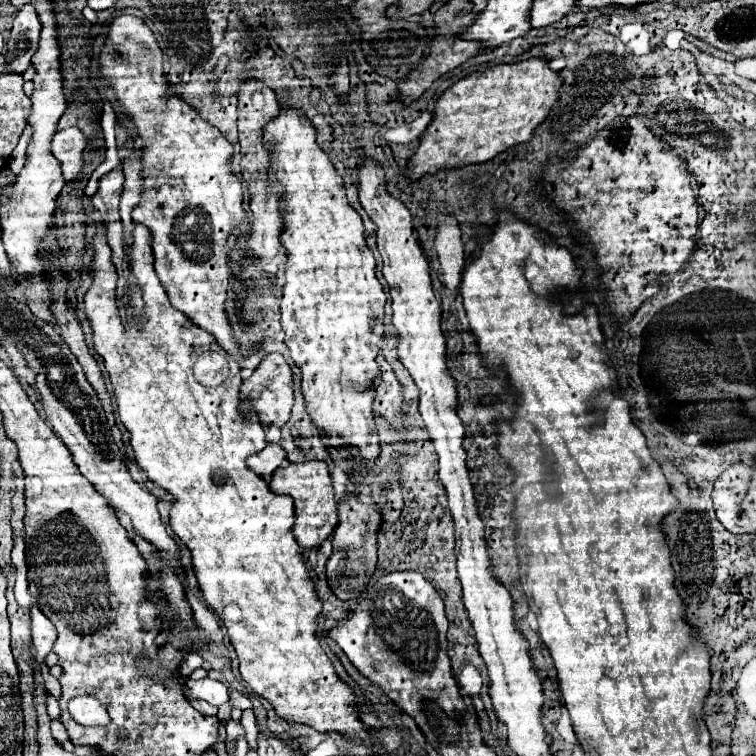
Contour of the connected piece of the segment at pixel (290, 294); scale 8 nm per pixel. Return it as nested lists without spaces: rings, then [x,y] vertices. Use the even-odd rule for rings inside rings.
[[[280,106],[278,118],[272,118],[264,126],[264,148],[268,150],[268,182],[280,184],[284,192],[278,196],[278,204],[284,218],[284,230],[280,240],[288,254],[286,284],[280,302],[282,328],[286,332],[286,346],[290,348],[292,362],[302,372],[302,392],[306,398],[306,410],[320,434],[344,436],[332,438],[330,446],[358,446],[364,460],[378,456],[378,430],[374,424],[372,400],[374,392],[368,386],[380,382],[380,368],[376,354],[382,342],[382,318],[386,294],[376,278],[376,260],[364,238],[364,224],[360,214],[348,204],[342,178],[336,174],[328,154],[316,142],[316,130],[310,118],[298,110]]]

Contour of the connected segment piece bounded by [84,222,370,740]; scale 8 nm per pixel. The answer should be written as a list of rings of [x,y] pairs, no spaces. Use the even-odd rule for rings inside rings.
[[[134,222],[132,244],[126,246],[128,264],[124,266],[124,274],[130,274],[136,284],[124,288],[122,308],[126,310],[126,320],[122,320],[116,296],[118,268],[112,262],[106,228],[96,224],[96,234],[92,238],[94,262],[88,270],[90,288],[84,294],[84,312],[92,326],[94,350],[102,356],[104,368],[110,376],[118,404],[118,416],[130,434],[134,458],[156,486],[174,496],[170,506],[170,528],[190,548],[202,596],[212,612],[228,628],[230,642],[240,660],[242,680],[258,696],[266,698],[276,714],[288,722],[310,724],[318,732],[340,732],[350,738],[370,740],[366,726],[354,712],[356,698],[352,696],[352,690],[338,678],[332,662],[316,640],[316,616],[322,610],[322,602],[314,592],[310,574],[292,536],[292,498],[276,496],[268,482],[246,466],[246,458],[260,452],[266,446],[266,438],[260,420],[252,412],[242,414],[240,410],[244,400],[240,398],[242,378],[238,376],[238,368],[234,368],[232,376],[216,388],[206,388],[194,378],[192,366],[196,358],[204,350],[220,352],[222,348],[208,332],[194,326],[186,314],[170,304],[154,272],[154,254],[150,242],[150,230]],[[132,290],[142,292],[144,312],[140,322],[136,316],[132,316]]]

